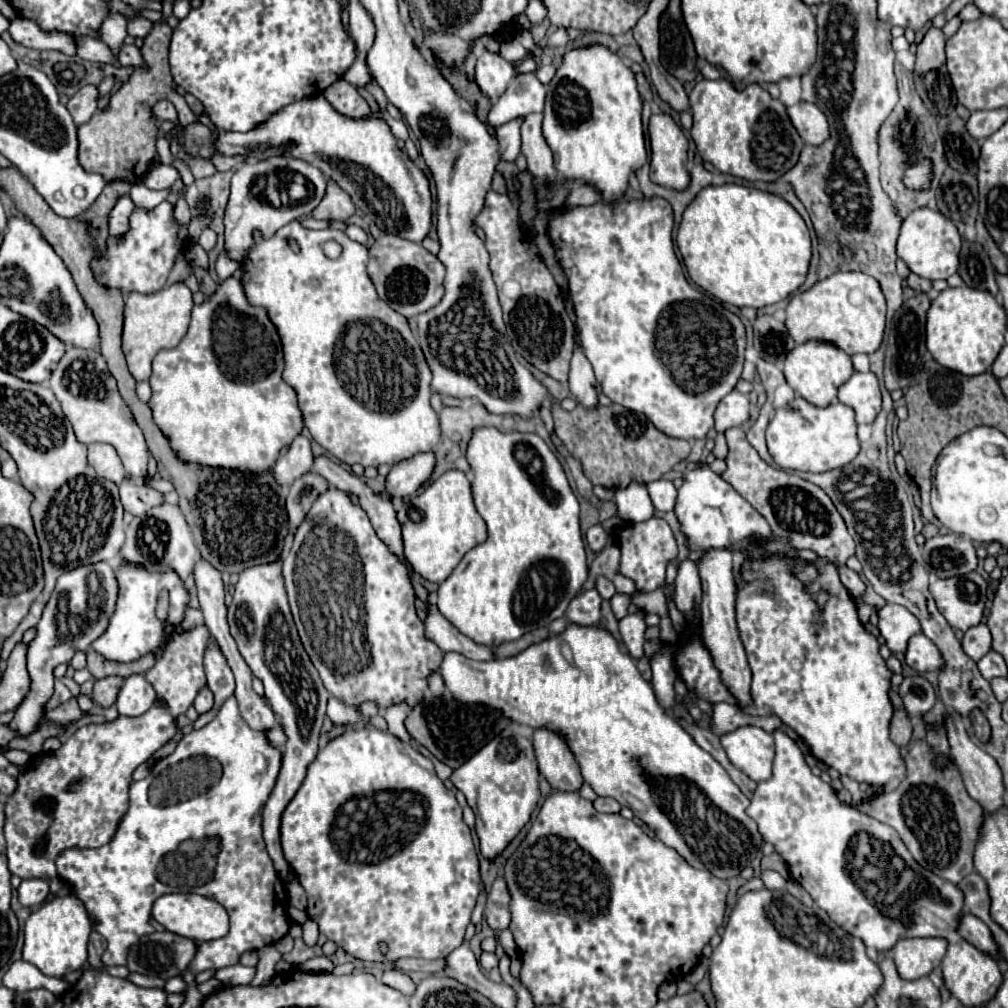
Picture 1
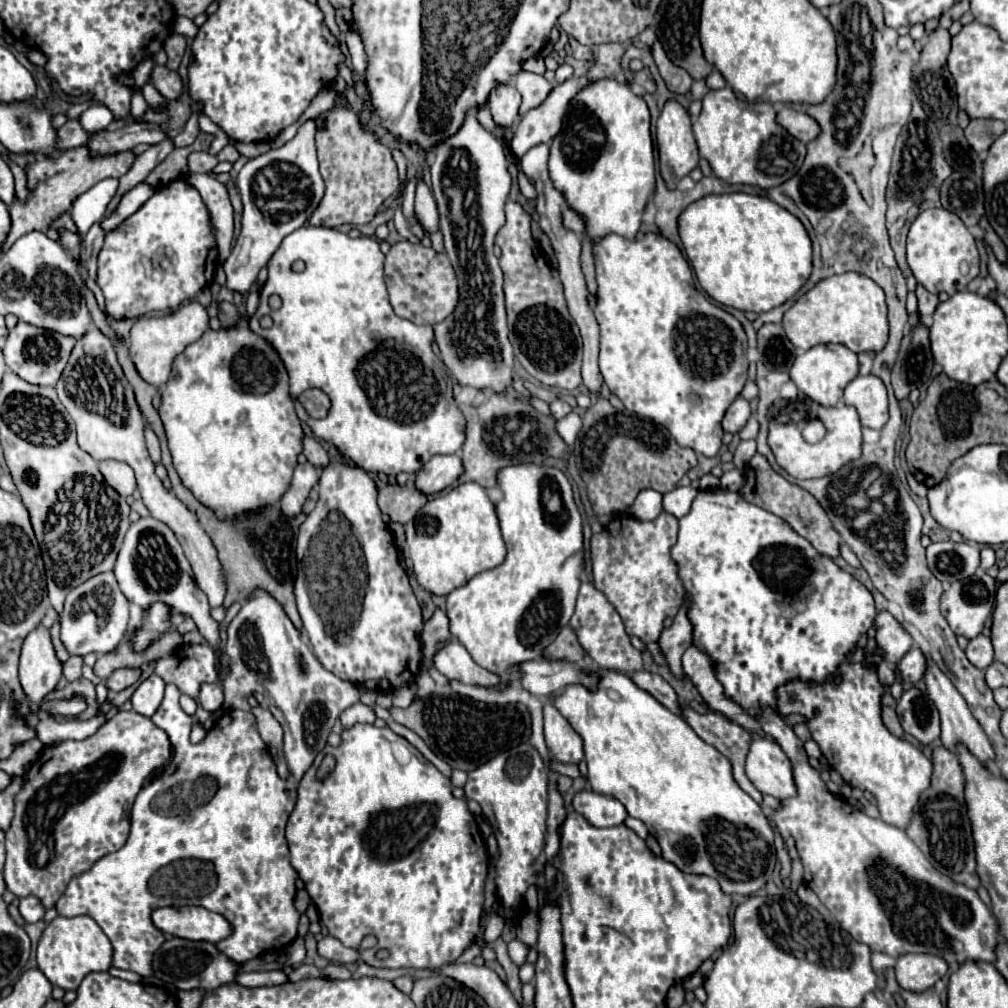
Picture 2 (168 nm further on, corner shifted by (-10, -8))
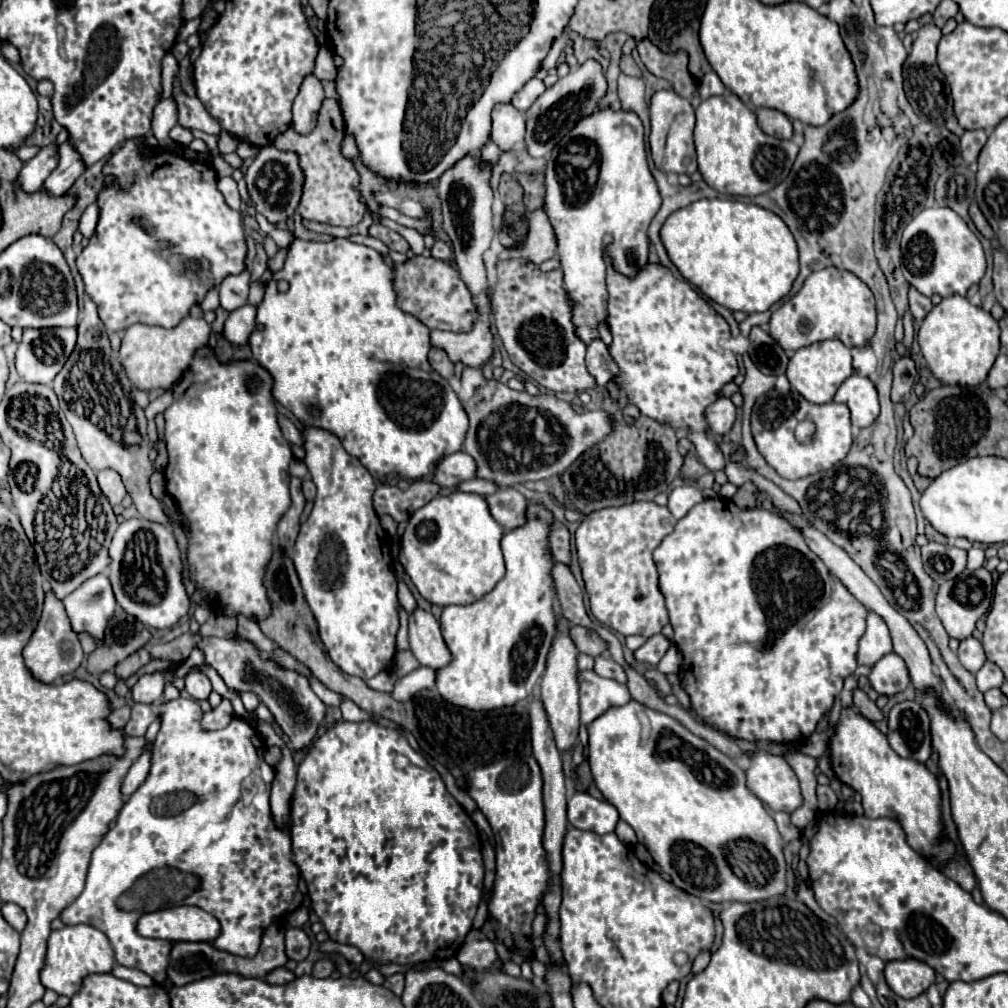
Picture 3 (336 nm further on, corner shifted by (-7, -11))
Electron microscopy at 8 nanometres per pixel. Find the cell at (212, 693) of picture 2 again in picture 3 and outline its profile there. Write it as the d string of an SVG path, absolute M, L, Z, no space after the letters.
M190 672L186 678L184 678L184 690L196 698L196 700L202 700L202 698L208 698L208 694L212 692L212 686L210 686L210 680L206 678L206 674L202 672Z

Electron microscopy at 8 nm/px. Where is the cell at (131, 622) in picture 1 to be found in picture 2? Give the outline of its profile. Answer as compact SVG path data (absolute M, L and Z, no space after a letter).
M155 601L151 609L143 609L141 623L129 635L133 651L143 653L167 631L171 631L171 609L167 609L167 605L163 605L161 601Z

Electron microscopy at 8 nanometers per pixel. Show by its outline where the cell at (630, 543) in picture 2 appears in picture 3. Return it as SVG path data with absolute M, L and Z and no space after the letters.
M656 502L604 508L588 514L574 534L578 564L590 598L590 612L600 624L624 636L642 634L650 638L668 624L668 610L658 590L658 572L652 560L654 548L676 526L672 514L666 512L668 508L656 506Z

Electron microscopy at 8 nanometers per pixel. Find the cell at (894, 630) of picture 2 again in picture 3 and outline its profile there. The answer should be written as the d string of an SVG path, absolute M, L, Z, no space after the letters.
M868 612L866 624L868 624L868 628L866 628L866 634L860 638L856 660L858 660L858 664L872 666L884 654L892 652L892 640L888 636L888 626L874 612Z

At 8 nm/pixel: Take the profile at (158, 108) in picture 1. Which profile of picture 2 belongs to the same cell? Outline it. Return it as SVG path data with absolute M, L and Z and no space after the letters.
M139 121L129 123L123 129L117 131L99 131L89 139L91 155L107 155L107 153L119 153L125 149L133 149L139 143L157 145L165 139L165 129L157 123Z

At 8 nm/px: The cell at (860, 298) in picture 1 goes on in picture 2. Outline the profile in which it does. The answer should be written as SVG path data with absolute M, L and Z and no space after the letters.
M859 273L827 277L811 291L801 295L797 303L785 313L783 329L789 341L801 351L821 343L841 343L853 353L879 353L889 337L885 293L879 285L875 285L875 281Z

